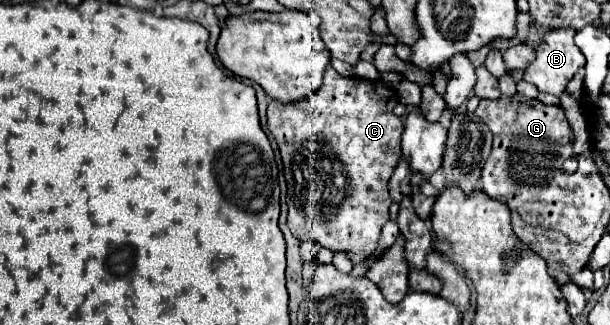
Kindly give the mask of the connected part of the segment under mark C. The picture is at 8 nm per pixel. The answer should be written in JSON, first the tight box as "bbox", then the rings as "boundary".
{"bbox":[268,67,404,263],"boundary":[[[326,67],[322,87],[318,91],[314,91],[312,95],[308,95],[308,97],[304,97],[300,101],[294,101],[294,103],[270,101],[270,105],[268,105],[268,129],[274,135],[274,139],[278,143],[278,149],[280,149],[280,155],[282,155],[284,173],[286,173],[286,181],[288,181],[288,197],[286,197],[286,203],[288,203],[288,227],[292,229],[292,233],[298,239],[318,241],[322,247],[330,247],[332,251],[348,251],[352,263],[360,263],[366,255],[370,255],[378,247],[382,225],[390,219],[388,209],[390,209],[392,197],[388,193],[388,179],[390,179],[390,175],[394,171],[394,165],[398,163],[398,159],[402,155],[400,141],[402,141],[402,133],[404,133],[404,123],[402,123],[400,117],[396,117],[392,113],[396,103],[398,103],[396,93],[388,85],[384,85],[382,81],[374,81],[374,85],[372,85],[372,83],[366,83],[366,81],[362,81],[358,77],[344,77],[338,71],[334,71],[332,67]]]}

